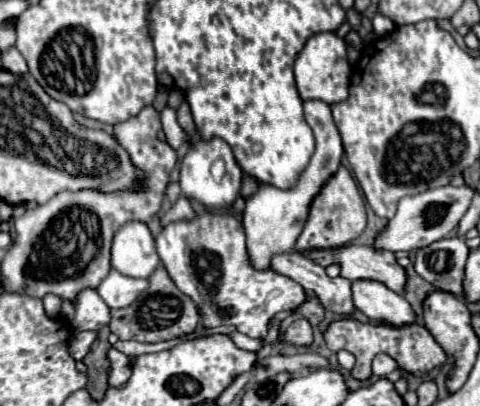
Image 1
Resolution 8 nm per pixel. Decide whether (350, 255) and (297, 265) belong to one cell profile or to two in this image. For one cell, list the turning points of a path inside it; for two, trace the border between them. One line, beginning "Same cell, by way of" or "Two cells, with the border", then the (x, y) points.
Two cells, with the border (309, 255), (309, 257), (312, 258), (312, 260), (315, 260), (318, 264), (320, 264), (320, 266), (323, 266), (325, 269)

